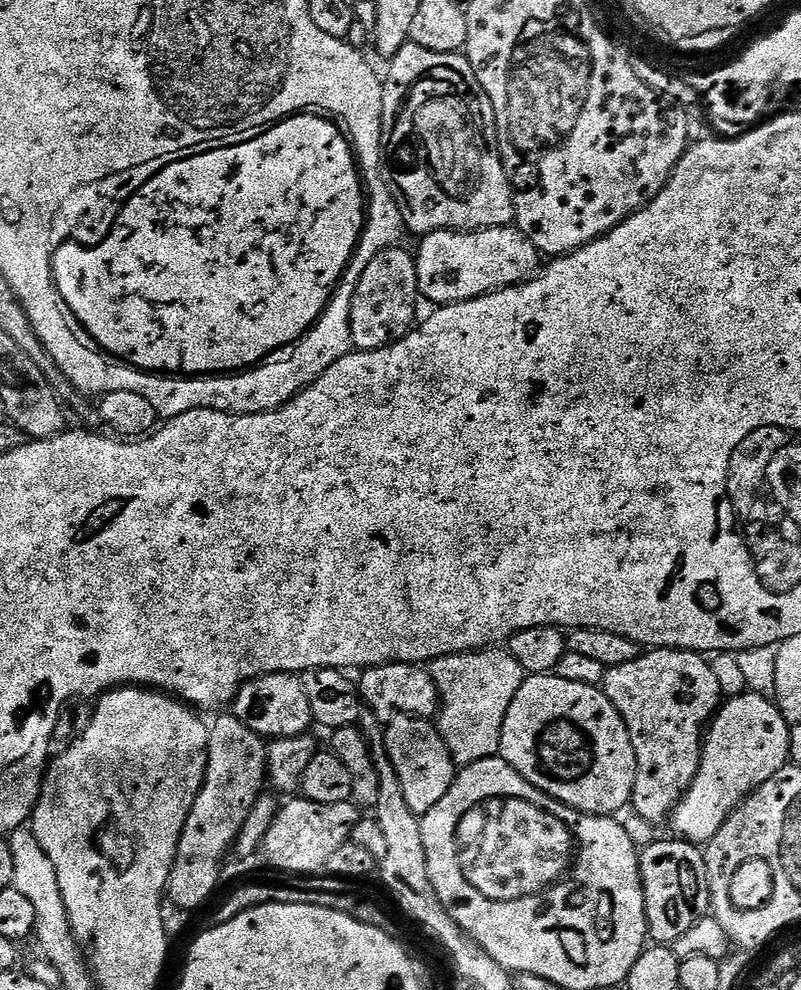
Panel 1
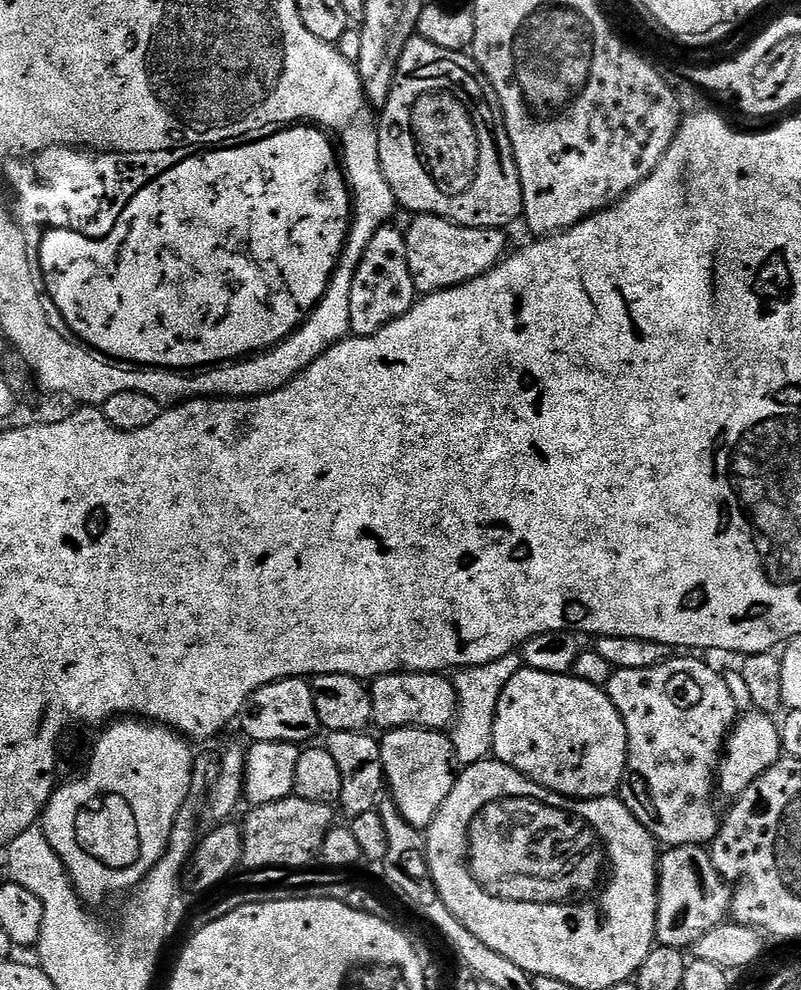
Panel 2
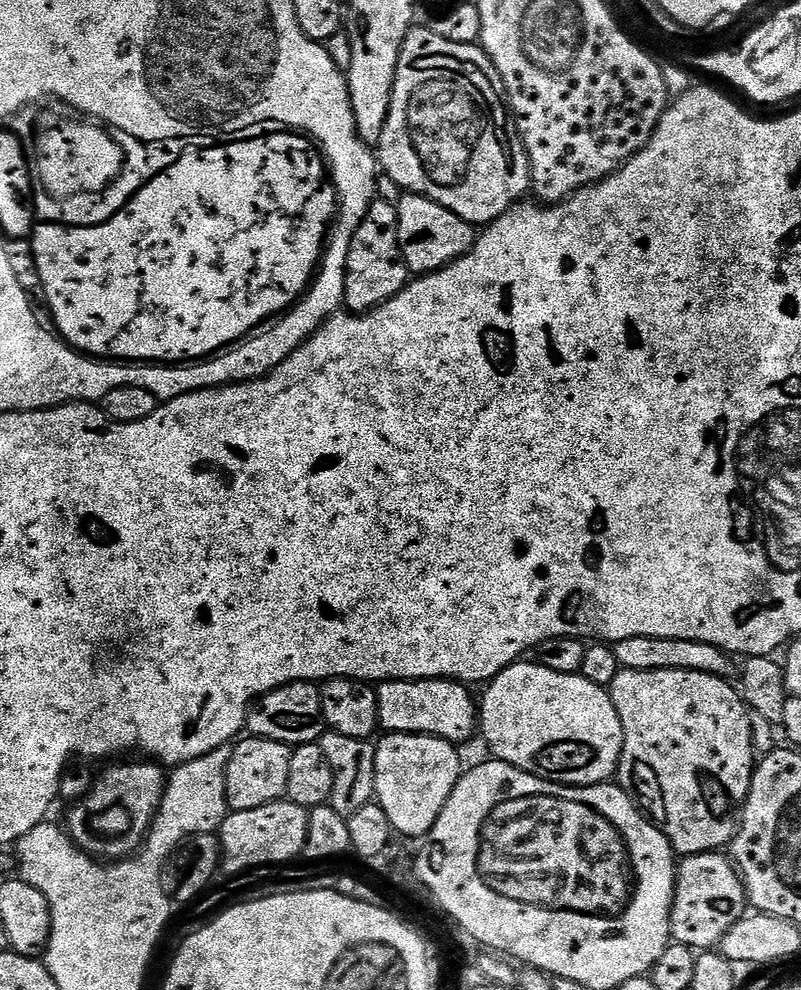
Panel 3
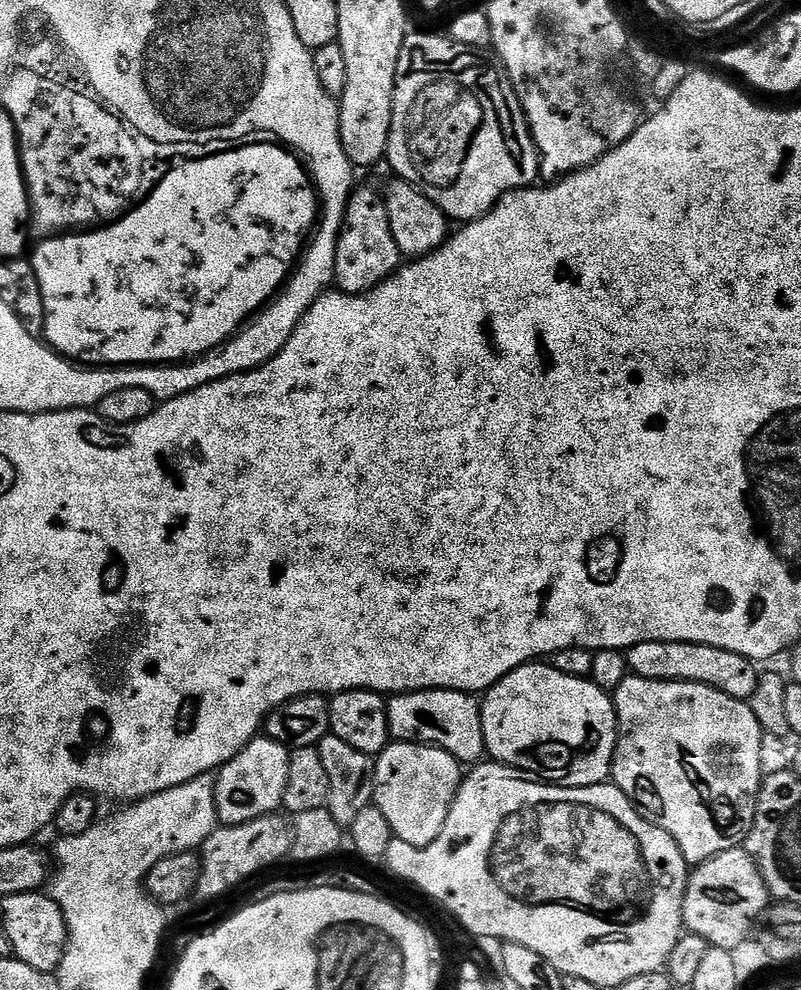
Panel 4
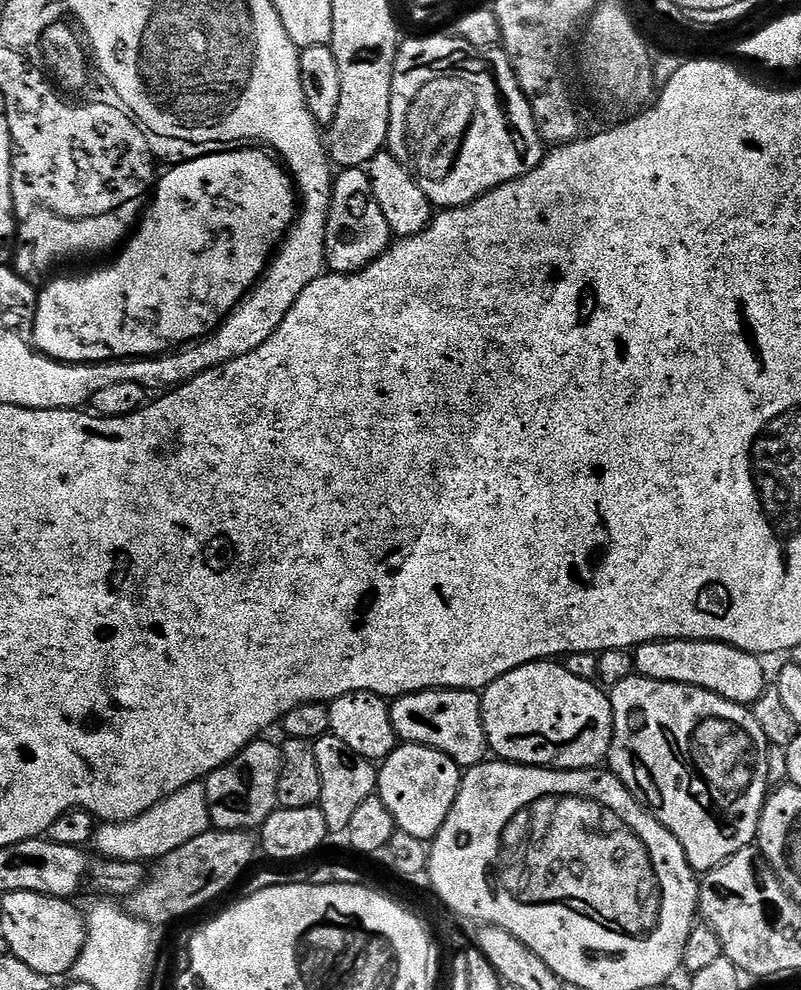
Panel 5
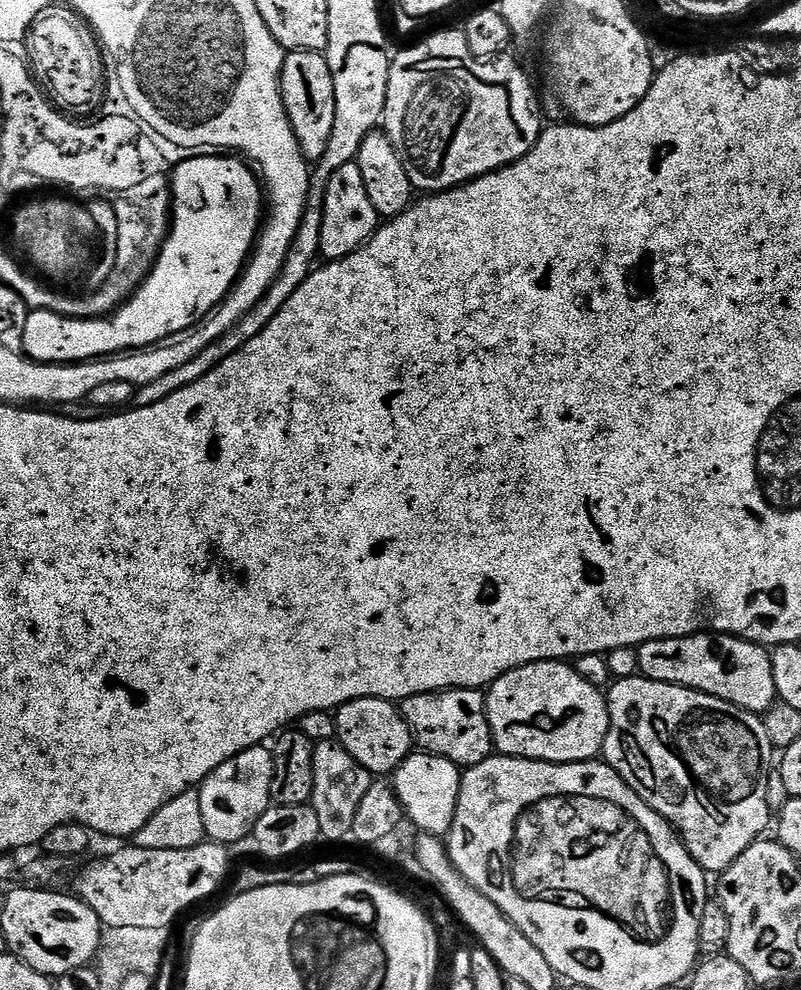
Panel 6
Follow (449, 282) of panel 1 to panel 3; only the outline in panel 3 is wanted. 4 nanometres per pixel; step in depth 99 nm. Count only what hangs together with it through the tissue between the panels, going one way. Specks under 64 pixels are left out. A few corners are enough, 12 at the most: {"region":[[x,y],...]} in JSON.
{"region":[[428,196],[396,204],[400,258],[427,276],[472,248],[477,233]]}

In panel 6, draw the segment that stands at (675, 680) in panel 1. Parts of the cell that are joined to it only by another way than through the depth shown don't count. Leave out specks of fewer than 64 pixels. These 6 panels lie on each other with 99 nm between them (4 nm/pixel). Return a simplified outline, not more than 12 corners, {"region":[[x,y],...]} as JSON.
{"region":[[643,674],[603,759],[705,873],[767,833],[764,721]]}

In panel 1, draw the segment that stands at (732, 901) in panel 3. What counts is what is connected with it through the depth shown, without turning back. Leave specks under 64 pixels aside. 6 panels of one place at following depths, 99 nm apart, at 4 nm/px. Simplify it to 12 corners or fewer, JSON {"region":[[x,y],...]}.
{"region":[[639,849],[648,934],[675,944],[710,908],[703,851]]}

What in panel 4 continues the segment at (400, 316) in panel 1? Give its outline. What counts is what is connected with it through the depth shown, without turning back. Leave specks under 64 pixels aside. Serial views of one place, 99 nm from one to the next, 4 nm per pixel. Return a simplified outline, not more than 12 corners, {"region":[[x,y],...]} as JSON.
{"region":[[357,187],[335,287],[377,288],[401,264],[383,195]]}

